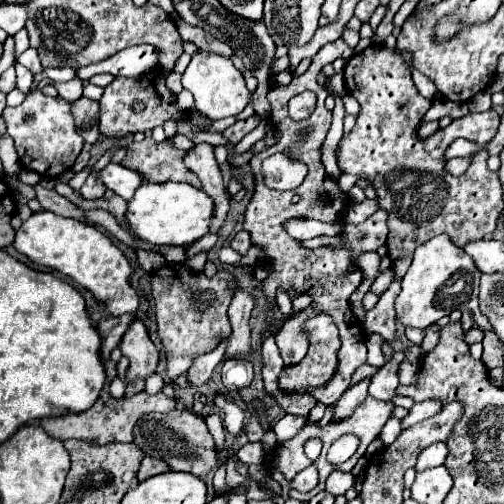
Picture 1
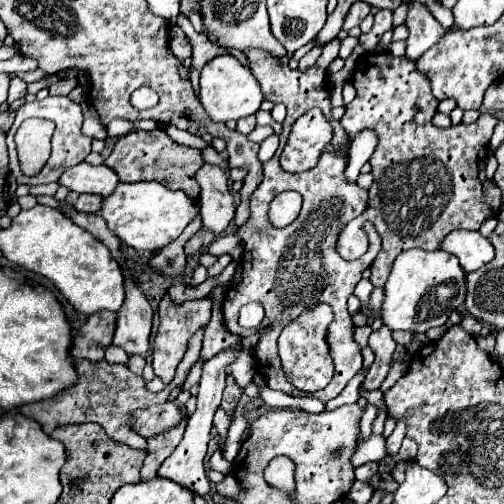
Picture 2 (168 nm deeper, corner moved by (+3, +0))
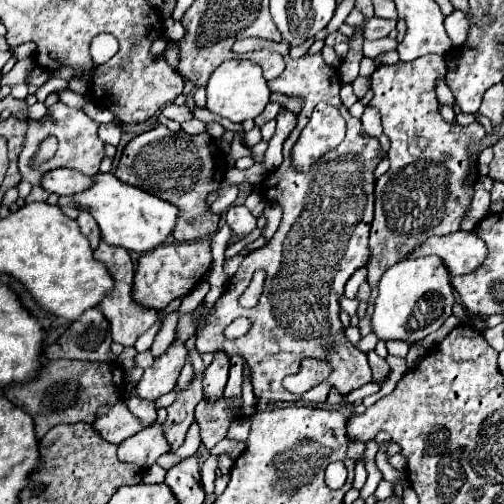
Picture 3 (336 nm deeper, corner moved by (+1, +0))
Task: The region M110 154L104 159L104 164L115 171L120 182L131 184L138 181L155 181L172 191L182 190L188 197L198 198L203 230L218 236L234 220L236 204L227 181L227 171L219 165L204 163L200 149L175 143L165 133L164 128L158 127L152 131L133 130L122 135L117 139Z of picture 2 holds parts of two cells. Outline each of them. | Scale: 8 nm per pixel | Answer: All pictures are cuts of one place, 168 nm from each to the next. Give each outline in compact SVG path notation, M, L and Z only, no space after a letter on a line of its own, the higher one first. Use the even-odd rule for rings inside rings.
M164 128L152 131L129 132L119 137L109 157L104 159L105 165L115 171L122 183L138 181L155 181L172 191L182 190L188 197L199 198L200 185L195 180L196 171L204 165L200 149L175 143L165 133Z
M204 163L196 171L195 180L200 185L198 200L201 205L202 228L218 236L228 228L236 215L236 204L227 181L227 171L219 165Z

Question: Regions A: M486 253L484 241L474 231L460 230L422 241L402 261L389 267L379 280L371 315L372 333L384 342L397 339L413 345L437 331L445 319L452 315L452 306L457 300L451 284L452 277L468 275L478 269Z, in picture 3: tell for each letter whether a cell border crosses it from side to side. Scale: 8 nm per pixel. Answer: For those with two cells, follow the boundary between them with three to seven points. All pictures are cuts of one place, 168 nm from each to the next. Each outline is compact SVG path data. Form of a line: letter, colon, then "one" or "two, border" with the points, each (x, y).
A: two, border (403, 259), (435, 255), (452, 276)

